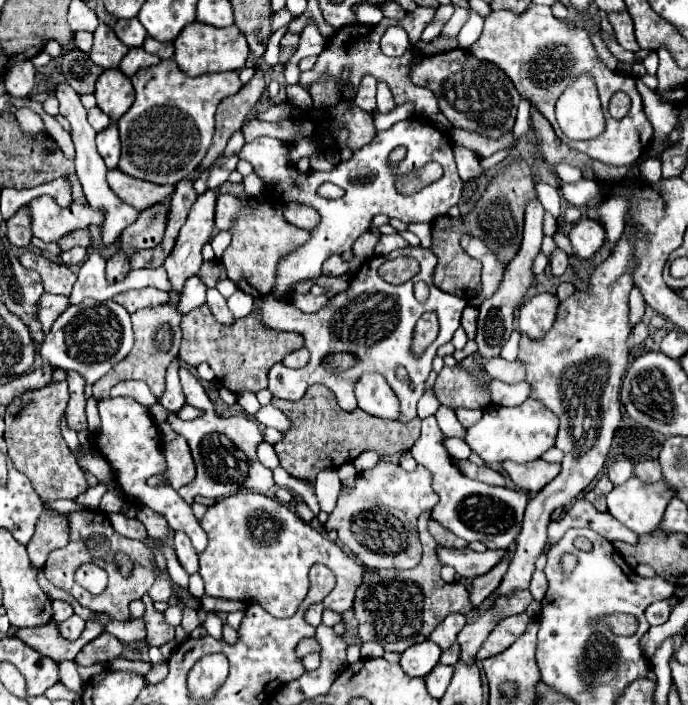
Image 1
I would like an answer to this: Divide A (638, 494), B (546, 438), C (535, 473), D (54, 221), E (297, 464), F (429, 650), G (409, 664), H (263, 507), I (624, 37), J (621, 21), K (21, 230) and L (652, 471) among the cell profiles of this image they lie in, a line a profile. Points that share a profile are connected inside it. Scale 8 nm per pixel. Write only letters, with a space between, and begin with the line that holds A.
A
B
C
D
E
F G
H
I J
K
L

